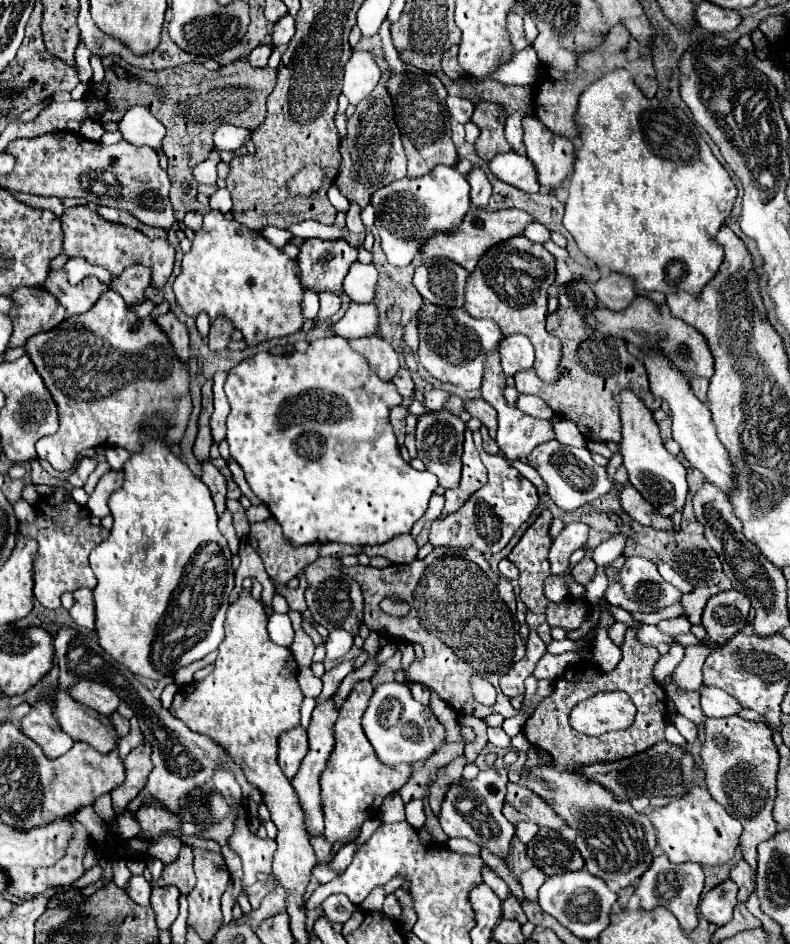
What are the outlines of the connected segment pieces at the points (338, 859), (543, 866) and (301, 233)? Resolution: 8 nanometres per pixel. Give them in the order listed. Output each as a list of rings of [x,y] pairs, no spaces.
[[[348,842],[348,844],[344,844],[340,850],[338,850],[338,854],[334,856],[334,860],[332,860],[332,870],[336,872],[336,874],[342,874],[344,872],[344,868],[348,868],[348,864],[352,862],[352,856],[356,854],[356,844],[354,842]]]
[[[540,828],[534,840],[528,842],[528,856],[546,876],[584,868],[584,858],[578,848],[548,828]]]
[[[298,222],[292,224],[290,234],[296,238],[344,238],[348,234],[348,226],[322,226],[320,222]]]

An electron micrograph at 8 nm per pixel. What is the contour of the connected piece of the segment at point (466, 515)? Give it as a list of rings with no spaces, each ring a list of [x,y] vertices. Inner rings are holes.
[[[474,430],[474,444],[480,452],[480,460],[488,470],[488,482],[474,492],[456,512],[440,516],[432,522],[430,528],[430,538],[428,542],[438,548],[438,546],[450,546],[450,548],[472,548],[478,550],[482,554],[496,554],[500,552],[510,538],[514,536],[514,532],[520,528],[522,522],[526,522],[532,514],[532,510],[538,504],[538,492],[534,488],[532,482],[528,482],[514,466],[510,466],[504,456],[496,454],[490,456],[482,450],[482,434],[480,430]],[[452,524],[460,524],[460,530],[456,536],[450,534],[450,526]]]

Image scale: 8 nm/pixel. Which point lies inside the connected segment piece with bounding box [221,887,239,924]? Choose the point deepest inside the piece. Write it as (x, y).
(227, 901)

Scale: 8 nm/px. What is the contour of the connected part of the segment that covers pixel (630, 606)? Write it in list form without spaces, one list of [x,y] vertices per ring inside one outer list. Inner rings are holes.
[[[610,580],[610,582],[608,582],[608,588],[606,588],[604,598],[606,598],[612,606],[620,606],[620,608],[624,608],[624,610],[628,610],[628,612],[650,613],[658,610],[657,608],[646,606],[646,604],[636,604],[634,600],[630,600],[630,598],[626,596],[624,588],[620,588],[620,582],[616,582],[616,580]]]

